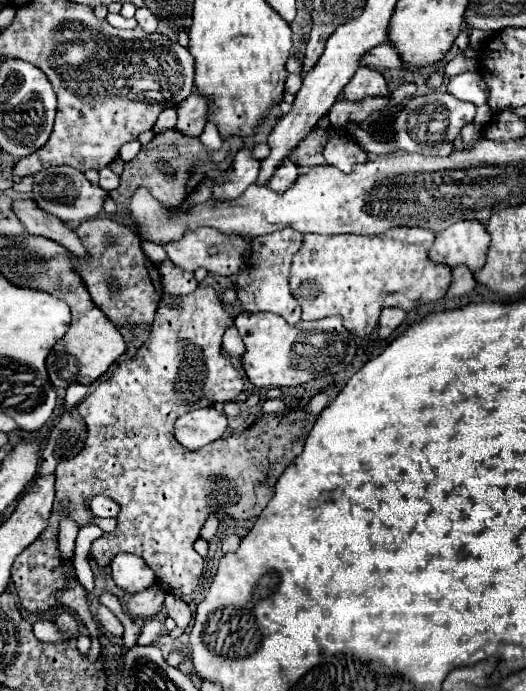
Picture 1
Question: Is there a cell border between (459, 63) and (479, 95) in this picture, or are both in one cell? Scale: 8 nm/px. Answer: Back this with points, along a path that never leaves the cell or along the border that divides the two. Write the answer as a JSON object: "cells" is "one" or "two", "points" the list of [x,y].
{"cells":"two","points":[[450,78],[455,77],[460,73],[476,69]]}

